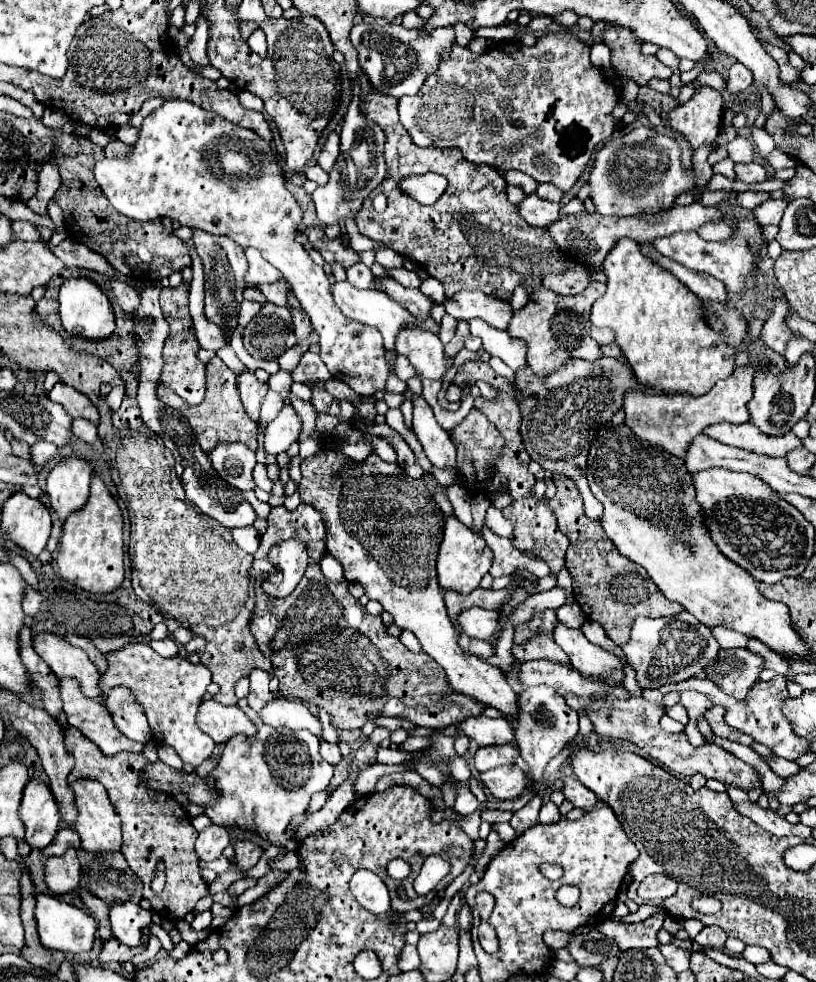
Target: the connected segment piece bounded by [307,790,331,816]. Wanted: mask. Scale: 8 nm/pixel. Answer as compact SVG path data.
M323 790L323 792L317 792L313 798L311 798L311 804L309 804L309 810L307 810L307 816L309 816L309 812L317 812L317 810L321 810L323 806L325 806L325 802L327 802L327 798L329 798L329 790Z

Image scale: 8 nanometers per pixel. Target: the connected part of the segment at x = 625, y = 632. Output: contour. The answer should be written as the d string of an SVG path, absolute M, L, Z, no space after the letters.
M559 474L553 476L553 482L557 486L557 494L549 504L557 516L559 530L571 540L565 560L567 570L573 578L573 596L585 612L587 620L601 624L607 636L617 646L623 646L629 640L629 630L637 616L661 618L675 616L675 612L681 612L683 608L675 602L669 602L639 564L619 554L615 544L607 540L607 534L603 532L601 524L585 516L583 498L579 496L579 492L575 492L575 482Z

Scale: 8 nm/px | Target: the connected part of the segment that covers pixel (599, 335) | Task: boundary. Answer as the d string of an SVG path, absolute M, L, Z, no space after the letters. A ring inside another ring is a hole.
M591 328L591 336L593 336L593 340L597 342L597 344L609 344L609 342L613 342L615 340L615 334L609 330L609 328Z

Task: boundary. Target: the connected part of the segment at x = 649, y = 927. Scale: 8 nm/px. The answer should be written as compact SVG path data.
M659 910L651 918L647 918L645 922L639 922L639 924L623 924L623 922L613 922L611 918L607 918L607 920L603 920L603 924L597 926L597 930L603 932L605 936L611 936L611 940L615 940L621 950L657 946L659 944L657 932L663 926L665 916L667 914L663 910Z

